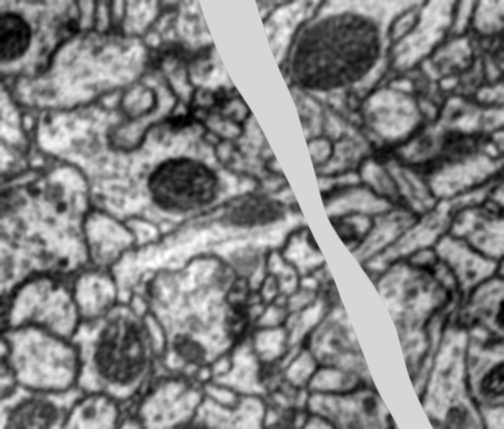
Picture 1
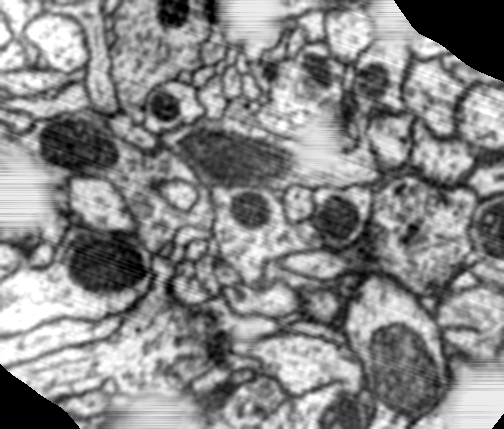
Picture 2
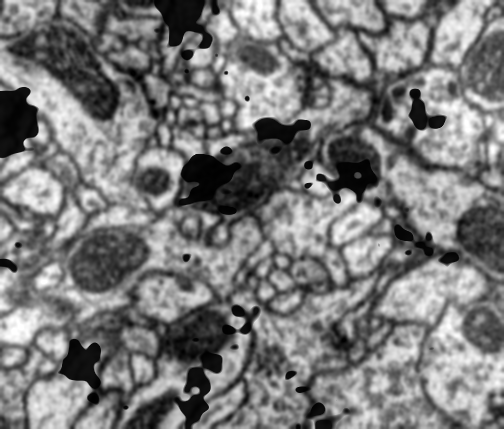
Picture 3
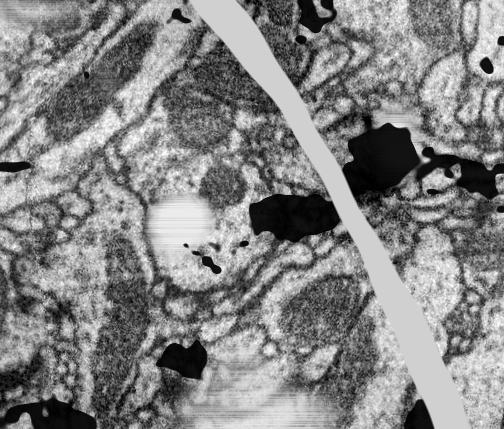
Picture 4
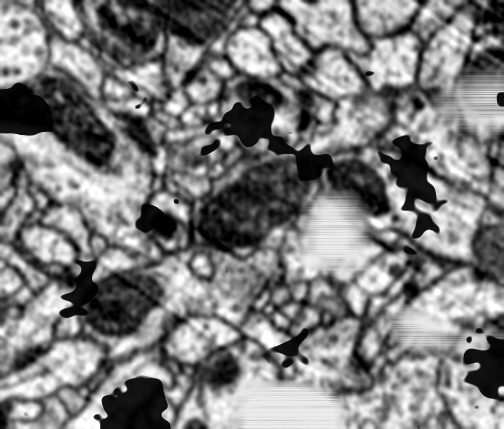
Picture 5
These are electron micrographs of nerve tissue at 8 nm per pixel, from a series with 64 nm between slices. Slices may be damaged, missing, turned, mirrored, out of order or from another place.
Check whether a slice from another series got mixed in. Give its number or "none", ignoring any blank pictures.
4

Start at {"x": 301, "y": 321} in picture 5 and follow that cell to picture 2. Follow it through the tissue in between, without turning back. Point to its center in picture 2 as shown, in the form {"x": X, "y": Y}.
{"x": 187, "y": 293}

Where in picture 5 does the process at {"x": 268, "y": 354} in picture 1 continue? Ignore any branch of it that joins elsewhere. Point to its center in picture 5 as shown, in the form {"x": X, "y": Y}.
{"x": 204, "y": 86}

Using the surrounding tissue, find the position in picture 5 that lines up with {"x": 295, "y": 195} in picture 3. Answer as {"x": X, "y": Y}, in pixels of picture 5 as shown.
{"x": 302, "y": 224}

